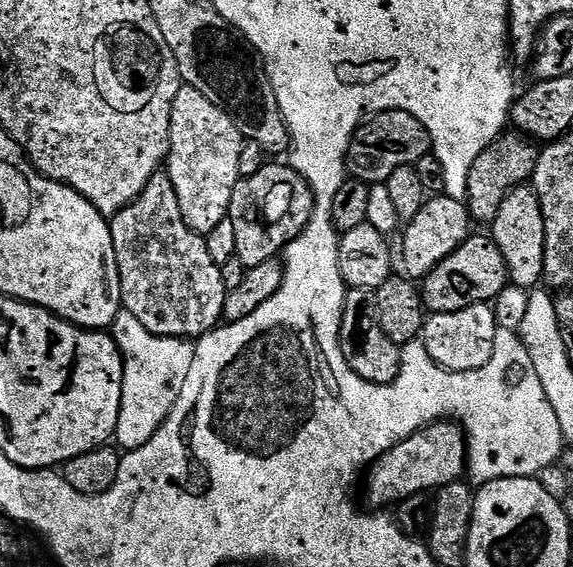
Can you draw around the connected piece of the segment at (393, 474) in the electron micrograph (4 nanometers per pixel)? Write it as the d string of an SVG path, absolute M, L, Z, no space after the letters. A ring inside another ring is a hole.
M440 419L433 425L418 429L412 437L397 443L389 451L385 451L385 455L372 461L366 470L361 493L363 489L368 503L371 504L368 506L391 507L387 505L393 504L394 501L402 503L408 497L419 497L424 495L423 493L438 491L444 485L464 476L467 453L469 457L469 441L462 428L450 420Z

